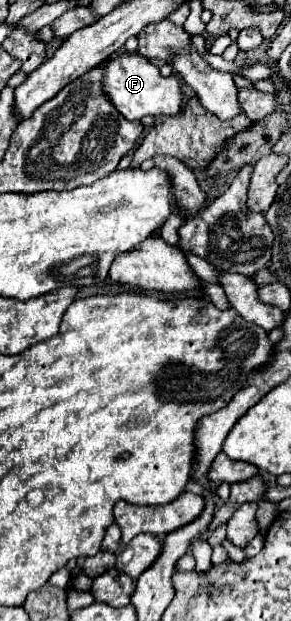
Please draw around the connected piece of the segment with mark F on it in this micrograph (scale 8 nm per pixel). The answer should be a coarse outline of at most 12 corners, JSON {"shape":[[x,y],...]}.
{"shape":[[139,53],[113,57],[103,91],[129,119],[179,115],[183,93]]}

